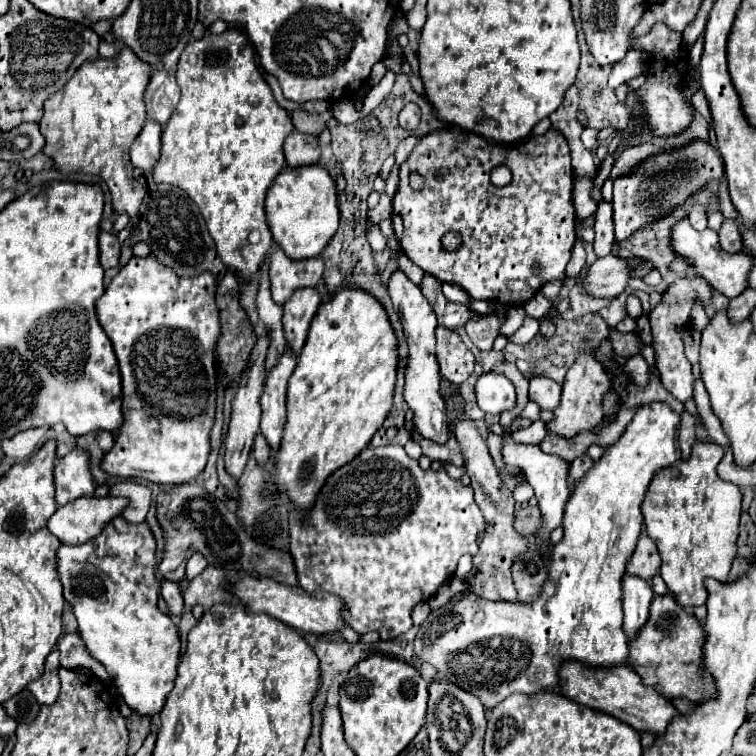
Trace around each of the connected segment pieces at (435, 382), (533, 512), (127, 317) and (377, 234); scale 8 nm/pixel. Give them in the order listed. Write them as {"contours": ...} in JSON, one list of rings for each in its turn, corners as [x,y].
{"contours":[[[[395,271],[389,279],[389,297],[393,307],[397,309],[401,323],[403,323],[403,333],[409,345],[409,355],[407,355],[407,367],[405,367],[405,389],[403,389],[403,399],[413,411],[413,433],[419,433],[423,439],[429,439],[433,443],[447,443],[449,439],[449,419],[447,419],[447,407],[445,399],[439,393],[441,387],[441,373],[439,373],[439,363],[435,355],[435,311],[431,309],[429,301],[423,297],[421,289],[407,279],[403,271]]],[[[529,503],[527,507],[521,507],[515,511],[515,531],[519,535],[533,535],[541,525],[541,515],[539,515],[539,509],[535,503]]],[[[153,255],[131,261],[119,269],[103,297],[97,301],[97,317],[113,343],[121,373],[123,425],[113,447],[105,451],[101,469],[125,479],[145,479],[159,485],[191,483],[207,463],[209,431],[215,417],[217,375],[213,365],[213,343],[219,339],[219,309],[215,305],[215,279],[201,273],[195,279],[181,279],[165,269]]],[[[373,225],[371,229],[369,229],[369,233],[367,233],[367,239],[369,239],[369,243],[371,243],[371,249],[373,251],[381,251],[381,249],[385,249],[385,237],[383,237],[383,233],[381,233],[381,229],[379,229],[379,225]]]]}

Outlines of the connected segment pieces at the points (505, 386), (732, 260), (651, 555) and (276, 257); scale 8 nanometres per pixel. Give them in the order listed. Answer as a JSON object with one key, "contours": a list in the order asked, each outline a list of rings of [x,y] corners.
{"contours":[[[[483,373],[475,383],[475,399],[483,413],[513,411],[517,395],[513,383],[499,373]]],[[[683,217],[677,225],[673,225],[671,229],[671,249],[675,255],[687,259],[699,277],[703,277],[715,291],[723,293],[725,297],[729,299],[735,299],[739,293],[743,293],[747,289],[747,275],[749,275],[749,269],[755,265],[755,259],[741,251],[741,253],[735,253],[735,255],[729,255],[725,253],[721,247],[719,247],[719,241],[717,241],[717,231],[713,229],[705,229],[705,231],[695,231],[691,227],[691,223]]],[[[643,529],[641,537],[637,541],[637,547],[635,547],[635,551],[633,551],[631,559],[629,559],[627,573],[639,575],[639,577],[651,581],[653,575],[659,571],[659,565],[661,565],[659,551],[657,551],[655,543],[647,537],[647,531]]],[[[275,249],[267,255],[271,295],[277,305],[283,305],[295,289],[317,287],[323,277],[323,257],[311,257],[307,261],[293,261]]]]}

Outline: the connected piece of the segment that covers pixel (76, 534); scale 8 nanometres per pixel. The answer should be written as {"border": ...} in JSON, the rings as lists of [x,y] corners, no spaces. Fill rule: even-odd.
{"border":[[[81,497],[69,505],[59,507],[49,517],[49,531],[59,537],[61,543],[81,545],[93,539],[101,529],[117,515],[123,513],[129,501],[125,497]]]}

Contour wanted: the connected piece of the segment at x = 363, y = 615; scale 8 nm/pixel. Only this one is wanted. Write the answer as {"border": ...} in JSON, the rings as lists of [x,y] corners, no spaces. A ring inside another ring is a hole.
{"border":[[[367,445],[365,451],[361,451],[351,463],[343,465],[343,469],[337,469],[327,479],[327,483],[323,485],[323,489],[321,489],[321,493],[317,497],[315,509],[311,509],[309,515],[303,521],[295,519],[295,511],[291,511],[291,515],[289,515],[289,535],[291,535],[289,549],[291,549],[291,555],[293,555],[295,569],[297,569],[299,587],[303,587],[309,593],[315,591],[315,589],[321,589],[321,591],[337,595],[341,599],[341,603],[343,603],[341,615],[349,623],[349,627],[353,627],[353,631],[357,631],[359,635],[369,633],[369,631],[377,631],[381,641],[389,641],[389,639],[395,639],[395,637],[399,637],[399,635],[403,635],[405,631],[411,629],[411,625],[413,625],[411,609],[417,603],[427,601],[427,599],[431,599],[435,595],[435,591],[455,573],[459,557],[465,555],[465,553],[469,553],[469,555],[477,553],[477,549],[479,549],[477,547],[477,537],[483,531],[485,531],[485,519],[483,519],[483,513],[477,507],[475,499],[473,499],[473,487],[471,485],[463,485],[461,481],[451,479],[445,469],[441,469],[441,471],[433,471],[433,469],[423,471],[419,467],[419,461],[411,459],[401,445],[385,445],[385,447]]]}

